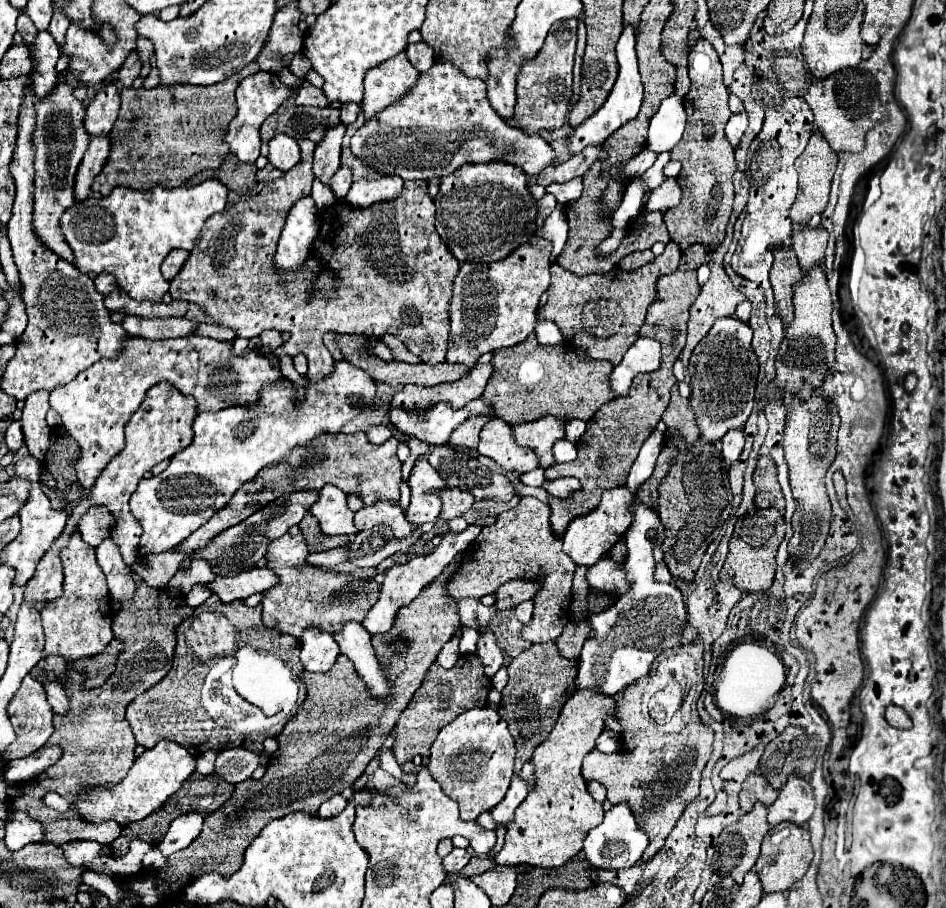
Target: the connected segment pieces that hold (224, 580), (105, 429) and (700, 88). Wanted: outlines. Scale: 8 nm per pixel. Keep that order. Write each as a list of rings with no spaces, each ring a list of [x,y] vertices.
[[[255,567],[235,577],[217,577],[213,583],[209,583],[209,587],[219,595],[221,601],[231,603],[237,599],[247,599],[253,593],[263,593],[277,583],[279,577],[269,567]]]
[[[189,335],[187,339],[161,339],[161,341],[149,341],[139,337],[129,337],[123,345],[123,351],[119,359],[109,361],[101,359],[99,363],[91,365],[87,371],[79,373],[77,379],[67,383],[65,387],[57,387],[51,393],[51,409],[55,409],[61,419],[63,427],[69,431],[69,435],[79,443],[81,455],[75,463],[77,479],[83,487],[83,497],[91,495],[91,487],[95,485],[95,479],[101,475],[103,467],[125,447],[125,425],[131,417],[131,413],[141,405],[145,399],[145,393],[149,387],[153,387],[159,381],[169,381],[175,385],[183,395],[191,395],[197,401],[199,411],[221,411],[227,407],[255,407],[261,399],[261,389],[265,385],[275,385],[283,381],[283,373],[279,369],[277,355],[269,355],[265,351],[245,351],[243,355],[233,355],[233,341],[217,341],[211,337],[201,335]]]
[[[699,39],[695,47],[689,51],[689,77],[691,89],[685,95],[685,111],[687,111],[687,127],[681,141],[671,149],[673,159],[683,163],[683,169],[677,177],[677,183],[683,191],[681,203],[671,207],[665,213],[665,225],[669,229],[671,239],[681,247],[681,251],[689,249],[695,243],[705,245],[709,251],[717,249],[725,239],[725,227],[731,215],[733,205],[733,173],[735,173],[735,155],[729,145],[723,129],[731,117],[729,111],[729,91],[723,85],[721,63],[715,49]]]

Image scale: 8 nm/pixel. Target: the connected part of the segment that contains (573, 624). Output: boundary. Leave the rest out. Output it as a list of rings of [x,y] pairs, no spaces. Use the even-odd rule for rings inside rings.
[[[581,617],[579,621],[569,621],[561,637],[557,639],[561,655],[567,659],[577,659],[581,655],[581,647],[587,637],[589,637],[589,621],[585,617]]]

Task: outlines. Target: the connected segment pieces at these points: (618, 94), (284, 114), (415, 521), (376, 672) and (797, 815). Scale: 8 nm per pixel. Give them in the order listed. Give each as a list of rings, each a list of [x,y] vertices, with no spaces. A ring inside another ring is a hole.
[[[627,25],[623,29],[621,39],[617,41],[617,59],[619,59],[619,77],[615,81],[615,87],[611,91],[611,95],[607,97],[607,101],[603,103],[603,107],[593,113],[591,117],[587,117],[581,125],[577,125],[575,129],[571,129],[571,135],[567,137],[567,147],[571,155],[579,155],[587,145],[603,145],[603,141],[615,133],[615,129],[619,129],[621,125],[625,125],[627,121],[635,119],[641,107],[641,97],[643,97],[643,85],[641,85],[641,75],[637,71],[637,55],[635,55],[635,33],[633,27]]]
[[[287,99],[287,103],[283,103],[283,107],[279,107],[279,111],[267,117],[261,125],[261,141],[269,143],[275,135],[285,133],[297,141],[309,139],[319,143],[325,131],[339,121],[339,109],[335,107],[299,107],[293,99]]]
[[[419,459],[407,480],[411,487],[411,503],[405,511],[405,517],[411,525],[419,527],[427,521],[437,521],[441,515],[441,497],[439,493],[447,489],[447,481],[442,479],[436,469],[425,459]],[[431,475],[433,483],[427,485],[427,477]]]
[[[349,621],[339,631],[335,631],[333,637],[341,647],[341,653],[355,663],[355,669],[367,683],[369,691],[375,697],[387,697],[391,693],[391,685],[385,681],[385,675],[379,667],[379,661],[371,645],[371,635],[363,631],[361,623]]]
[[[791,775],[787,783],[779,789],[779,797],[769,805],[769,825],[775,827],[781,821],[791,821],[805,825],[815,811],[813,789],[807,779]]]

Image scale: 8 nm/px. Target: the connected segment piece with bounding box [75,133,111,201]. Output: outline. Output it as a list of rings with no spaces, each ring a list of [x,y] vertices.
[[[109,133],[91,137],[89,149],[85,151],[85,157],[79,165],[77,179],[75,179],[75,199],[77,201],[87,199],[93,179],[101,173],[101,169],[105,167],[107,159],[109,159],[109,151],[111,151],[111,135]]]

